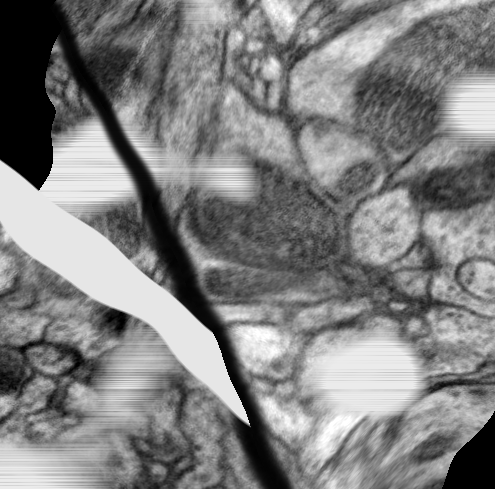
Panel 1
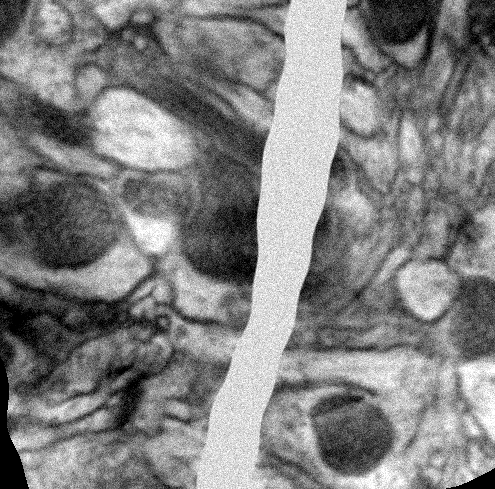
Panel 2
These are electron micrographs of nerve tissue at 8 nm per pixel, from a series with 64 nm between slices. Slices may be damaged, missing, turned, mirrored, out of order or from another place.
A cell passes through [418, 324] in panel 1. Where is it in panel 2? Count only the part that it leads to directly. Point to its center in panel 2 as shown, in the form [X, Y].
[144, 16]

